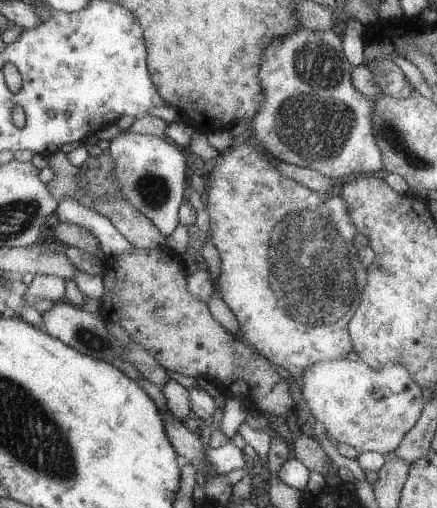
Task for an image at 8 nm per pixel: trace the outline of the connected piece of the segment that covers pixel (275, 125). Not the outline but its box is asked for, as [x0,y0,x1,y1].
[251,28,383,181]

